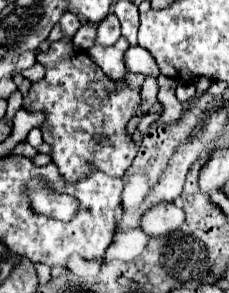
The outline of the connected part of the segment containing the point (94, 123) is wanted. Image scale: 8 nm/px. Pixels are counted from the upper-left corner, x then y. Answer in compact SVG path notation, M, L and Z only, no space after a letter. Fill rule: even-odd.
M72 38L52 42L50 52L38 52L36 60L46 68L46 74L40 82L32 84L22 106L28 112L42 112L46 116L40 130L44 142L52 146L50 158L58 166L62 180L78 182L90 176L92 170L120 178L138 152L138 144L134 144L126 126L140 104L140 88L110 80L84 50L74 46ZM98 134L106 138L106 144L96 140Z

